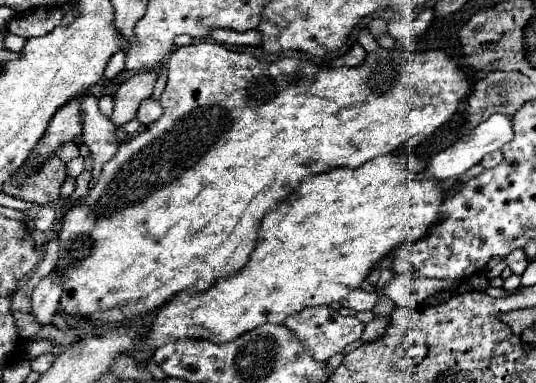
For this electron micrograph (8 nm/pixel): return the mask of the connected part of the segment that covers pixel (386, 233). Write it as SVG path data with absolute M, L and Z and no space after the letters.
M402 152L378 156L358 168L332 168L324 174L304 178L296 194L280 208L264 216L260 236L248 264L234 276L220 278L212 288L202 292L180 292L166 302L148 330L148 344L154 348L174 342L176 338L206 338L212 342L230 342L240 334L266 322L282 324L290 314L306 306L338 302L348 296L348 288L356 290L372 272L372 268L402 244L426 238L440 216L446 190L440 182L420 178L428 158L412 158Z

